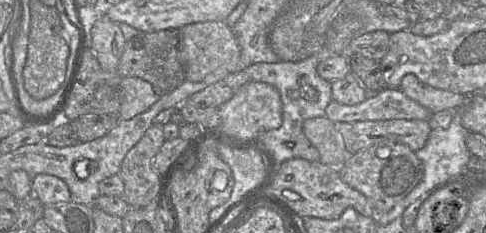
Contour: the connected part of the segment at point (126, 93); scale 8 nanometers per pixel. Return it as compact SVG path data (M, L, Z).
M123 77L122 90L123 101L119 116L124 120L145 112L159 98L149 82L137 77Z

